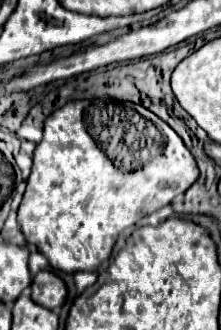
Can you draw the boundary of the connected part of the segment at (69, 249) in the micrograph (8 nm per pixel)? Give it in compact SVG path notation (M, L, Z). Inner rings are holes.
M96 98L96 100L74 100L74 102L68 102L66 106L62 106L62 108L54 110L54 112L52 112L52 114L50 114L50 116L46 118L46 122L44 122L44 138L42 138L42 142L38 144L38 148L34 150L34 166L32 166L32 174L30 174L30 178L28 178L28 188L26 188L26 192L24 192L24 200L22 200L20 208L18 208L18 222L20 222L20 226L22 226L22 232L24 232L26 240L28 240L30 244L34 244L34 246L36 246L36 248L38 248L38 250L40 250L40 252L42 252L42 254L44 254L44 256L48 258L48 262L50 262L50 264L52 264L54 268L58 268L58 270L64 270L64 272L78 272L78 270L96 270L96 268L98 268L98 266L100 266L102 262L106 262L106 260L110 258L110 254L112 254L112 248L114 248L114 242L116 242L116 238L118 238L118 234L120 234L120 232L124 232L126 228L132 228L132 226L134 226L134 224L136 224L136 222L138 222L140 218L144 218L144 216L150 216L150 214L152 214L152 212L156 212L158 208L162 208L162 206L170 204L170 202L172 202L172 200L174 200L174 198L176 198L178 194L184 194L184 192L186 192L186 190L188 190L188 188L190 188L190 186L192 186L192 184L196 182L196 178L198 178L198 166L196 166L196 160L192 158L190 150L188 150L188 148L184 146L182 138L180 138L180 136L178 136L178 134L176 134L176 132L174 132L174 130L172 130L172 128L168 126L168 124L164 124L162 120L158 120L158 124L156 124L156 118L158 118L158 116L156 116L154 112L148 112L148 110L146 110L144 106L140 106L140 104L130 104L130 102L110 100L110 98ZM86 112L88 112L88 122L104 122L104 126L88 126L88 124L84 122L84 116L86 116ZM144 126L156 126L156 130L160 130L160 134L156 134L156 138L144 138ZM136 130L140 132L140 138L144 138L144 140L150 140L150 146L152 146L152 150L150 150L150 160L148 160L148 150L144 150L144 140L140 142L140 140L136 140L136 138L134 138L134 136L136 136ZM116 136L118 136L118 138L122 138L122 140L126 140L126 142L122 142L122 144L136 144L136 146L138 146L138 152L140 152L140 154L122 154L122 148L120 148L120 146L114 146L114 138L116 138Z

